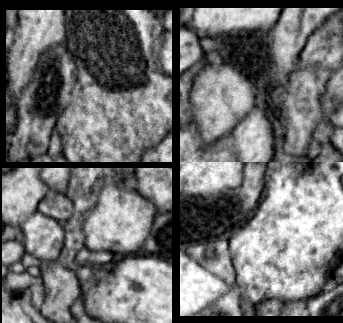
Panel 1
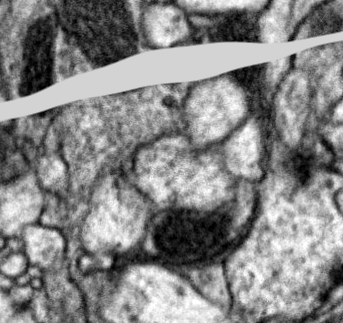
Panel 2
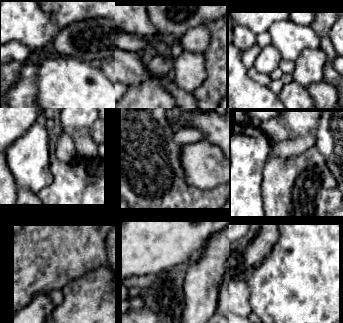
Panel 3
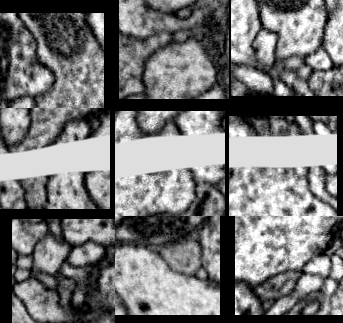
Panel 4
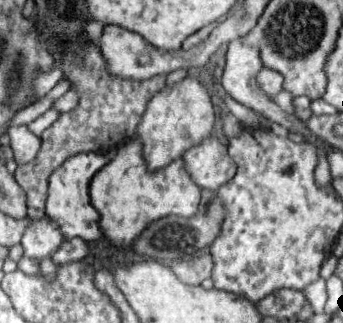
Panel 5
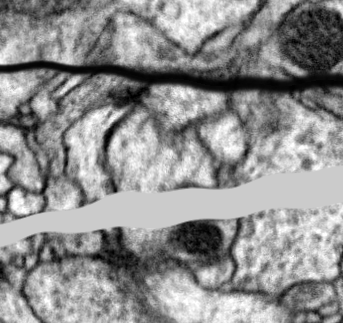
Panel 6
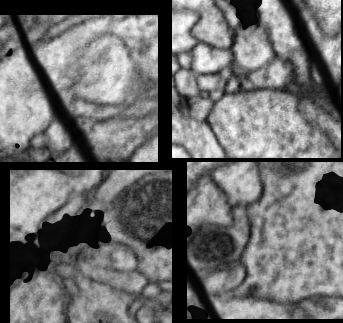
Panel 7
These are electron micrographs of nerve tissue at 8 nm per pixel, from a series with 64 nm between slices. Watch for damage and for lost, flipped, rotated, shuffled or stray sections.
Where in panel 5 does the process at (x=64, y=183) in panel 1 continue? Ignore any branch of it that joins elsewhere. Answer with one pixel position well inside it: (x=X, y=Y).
(x=26, y=145)

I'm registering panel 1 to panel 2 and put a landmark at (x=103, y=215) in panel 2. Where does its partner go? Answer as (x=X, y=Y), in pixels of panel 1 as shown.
(x=103, y=214)

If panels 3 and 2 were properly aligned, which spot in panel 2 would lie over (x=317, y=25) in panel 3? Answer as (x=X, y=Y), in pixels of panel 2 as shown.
(x=63, y=224)

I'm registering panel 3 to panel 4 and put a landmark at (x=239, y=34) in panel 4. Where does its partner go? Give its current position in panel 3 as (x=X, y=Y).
(x=194, y=314)

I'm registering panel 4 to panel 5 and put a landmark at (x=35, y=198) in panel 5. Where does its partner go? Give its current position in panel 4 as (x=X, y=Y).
(x=29, y=192)

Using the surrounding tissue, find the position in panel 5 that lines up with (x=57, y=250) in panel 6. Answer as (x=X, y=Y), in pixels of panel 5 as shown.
(x=37, y=256)

